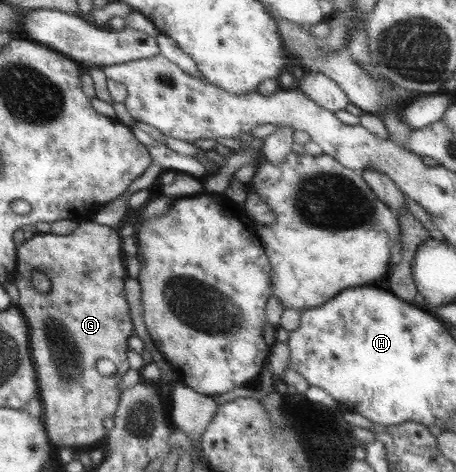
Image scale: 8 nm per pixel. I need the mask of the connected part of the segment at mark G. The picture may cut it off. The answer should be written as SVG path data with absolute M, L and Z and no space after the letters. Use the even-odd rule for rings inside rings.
M89 220L78 223L69 234L35 232L16 247L16 306L28 324L30 355L35 364L38 399L43 410L41 419L47 439L55 448L71 447L76 451L89 448L106 436L108 422L117 411L120 393L118 384L129 367L126 359L129 349L127 339L134 333L124 295L124 278L127 273L121 240L118 230ZM32 270L49 279L50 287L46 293L40 293L32 286ZM100 358L111 360L116 365L116 372L109 376L99 374L95 362Z

